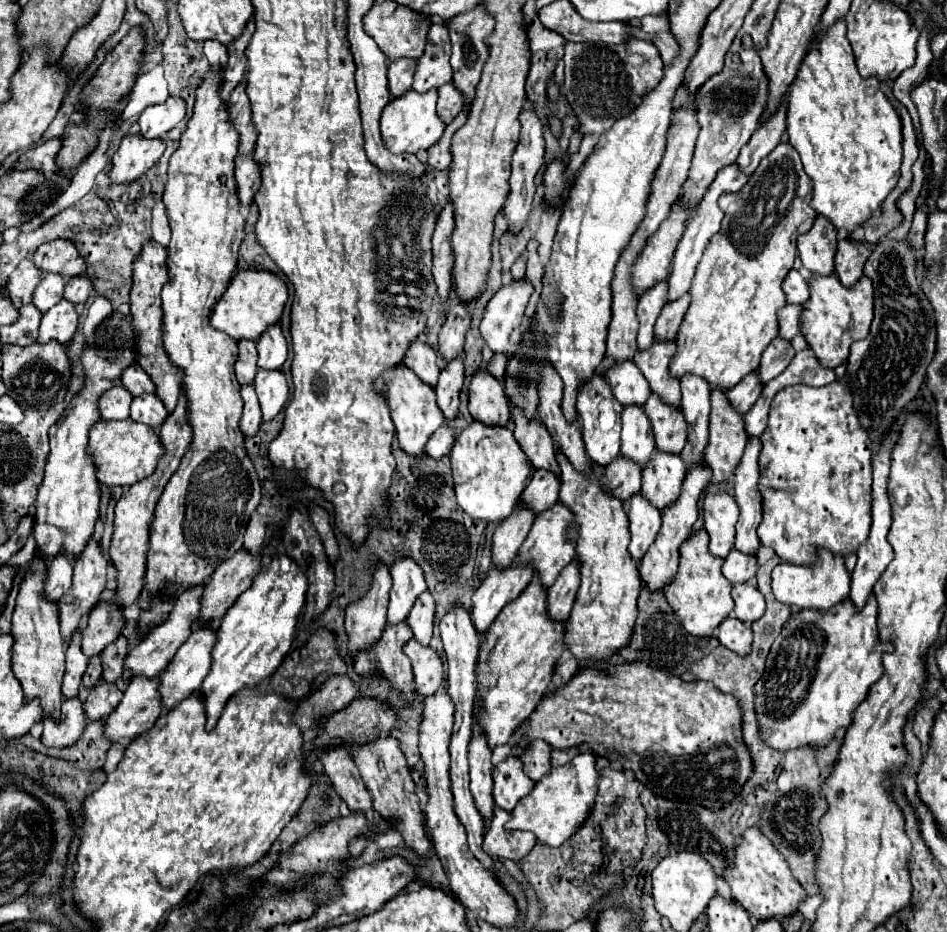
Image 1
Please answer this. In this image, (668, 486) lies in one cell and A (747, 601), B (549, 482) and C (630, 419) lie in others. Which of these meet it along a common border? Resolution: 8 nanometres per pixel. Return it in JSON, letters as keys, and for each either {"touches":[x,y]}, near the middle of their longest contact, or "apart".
{"A":"apart","B":"apart","C":{"touches":[649,459]}}

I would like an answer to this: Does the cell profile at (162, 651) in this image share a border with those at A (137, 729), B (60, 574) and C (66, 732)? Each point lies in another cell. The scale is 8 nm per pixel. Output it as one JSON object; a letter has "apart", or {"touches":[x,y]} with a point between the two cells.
{"A":{"touches":[145,675]},"B":"apart","C":"apart"}

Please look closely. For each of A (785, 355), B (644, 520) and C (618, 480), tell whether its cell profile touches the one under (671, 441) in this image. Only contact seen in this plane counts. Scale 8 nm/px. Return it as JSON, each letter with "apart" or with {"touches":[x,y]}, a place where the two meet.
{"A":"apart","B":"apart","C":"apart"}

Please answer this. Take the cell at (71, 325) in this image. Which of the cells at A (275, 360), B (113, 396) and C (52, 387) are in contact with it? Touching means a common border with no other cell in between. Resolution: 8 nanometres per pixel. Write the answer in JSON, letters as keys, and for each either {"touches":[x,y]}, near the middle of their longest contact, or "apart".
{"A":"apart","B":"apart","C":{"touches":[50,340]}}

